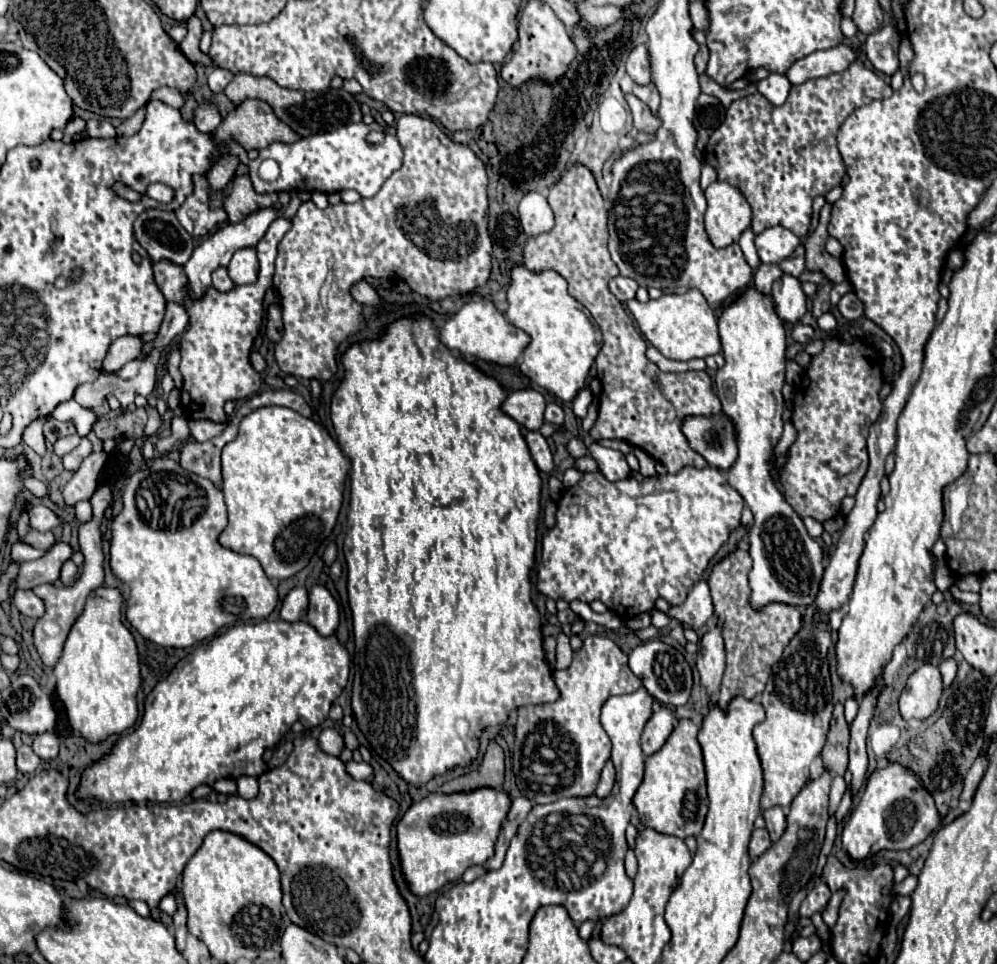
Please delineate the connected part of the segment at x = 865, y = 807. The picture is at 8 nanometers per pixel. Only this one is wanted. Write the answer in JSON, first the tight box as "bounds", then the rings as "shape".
{"bounds":[842,764,940,860],"shape":[[[888,764],[882,770],[874,770],[868,778],[864,796],[842,830],[842,846],[854,860],[864,860],[880,850],[910,850],[936,830],[938,824],[940,814],[916,774],[900,764]]]}

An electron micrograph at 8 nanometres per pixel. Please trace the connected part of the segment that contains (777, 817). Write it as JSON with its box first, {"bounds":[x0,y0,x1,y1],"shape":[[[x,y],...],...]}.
{"bounds":[764,806,786,842],"shape":[[[774,806],[774,808],[764,812],[764,818],[766,818],[766,830],[770,832],[772,842],[778,842],[780,836],[784,834],[784,830],[786,830],[786,814],[784,814],[784,810]]]}

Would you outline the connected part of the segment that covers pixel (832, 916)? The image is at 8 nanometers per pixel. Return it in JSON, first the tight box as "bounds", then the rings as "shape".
{"bounds":[822,890,844,928],"shape":[[[838,890],[838,892],[834,892],[832,894],[832,900],[828,902],[828,906],[826,906],[826,910],[822,912],[822,918],[824,924],[828,926],[828,928],[832,928],[836,924],[836,920],[838,920],[838,906],[840,906],[840,902],[842,902],[842,898],[844,898],[844,890]]]}

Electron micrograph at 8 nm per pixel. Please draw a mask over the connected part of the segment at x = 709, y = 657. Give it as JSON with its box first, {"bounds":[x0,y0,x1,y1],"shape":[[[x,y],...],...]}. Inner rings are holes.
{"bounds":[698,626,724,696],"shape":[[[714,626],[702,636],[698,650],[698,672],[708,696],[714,696],[720,690],[724,674],[724,640],[720,638],[720,626]]]}

